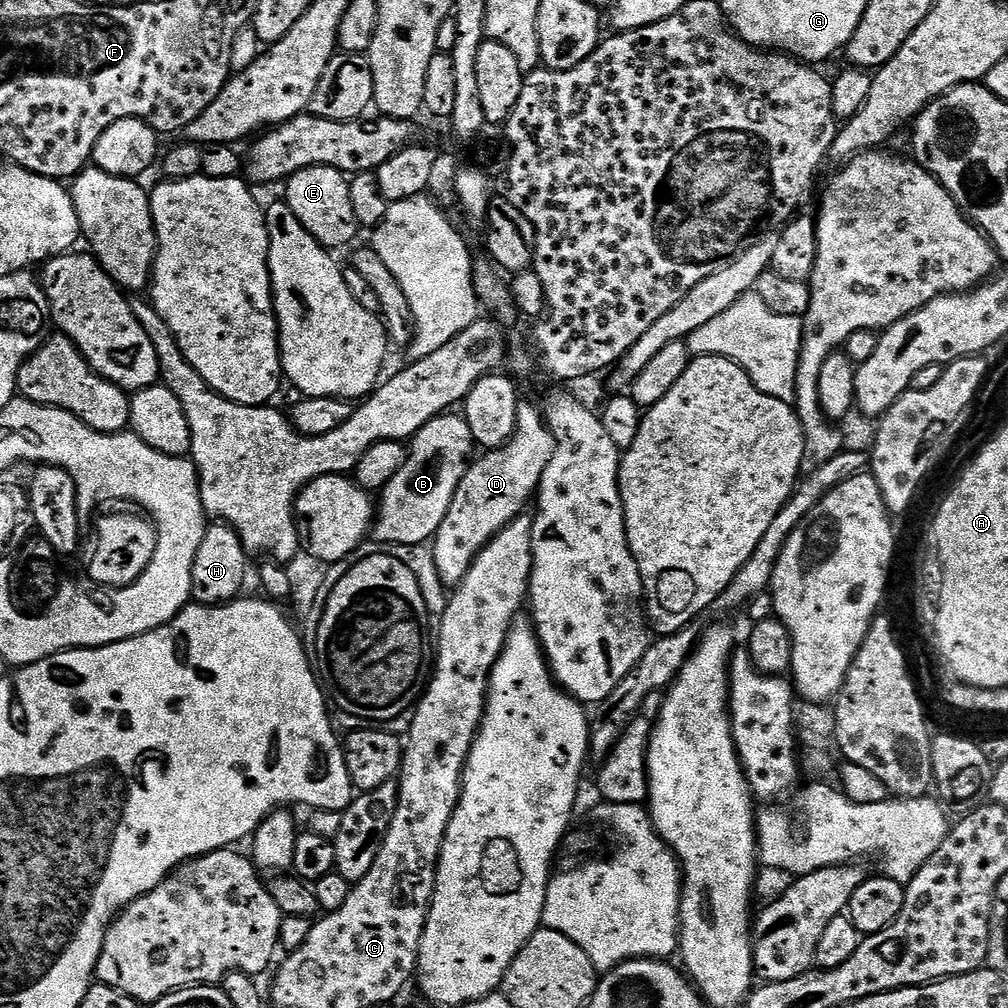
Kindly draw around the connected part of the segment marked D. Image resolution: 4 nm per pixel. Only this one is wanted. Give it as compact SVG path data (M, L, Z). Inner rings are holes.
M528 402L518 406L518 418L514 434L501 446L483 453L484 457L473 459L469 464L458 490L454 494L454 502L450 502L450 510L446 510L446 518L442 518L442 526L438 526L435 536L430 541L434 554L434 566L438 570L438 578L445 586L455 586L466 578L466 570L474 562L474 558L493 538L498 535L512 520L525 511L524 503L533 499L540 487L540 479L556 449L554 438L544 420L544 413Z

